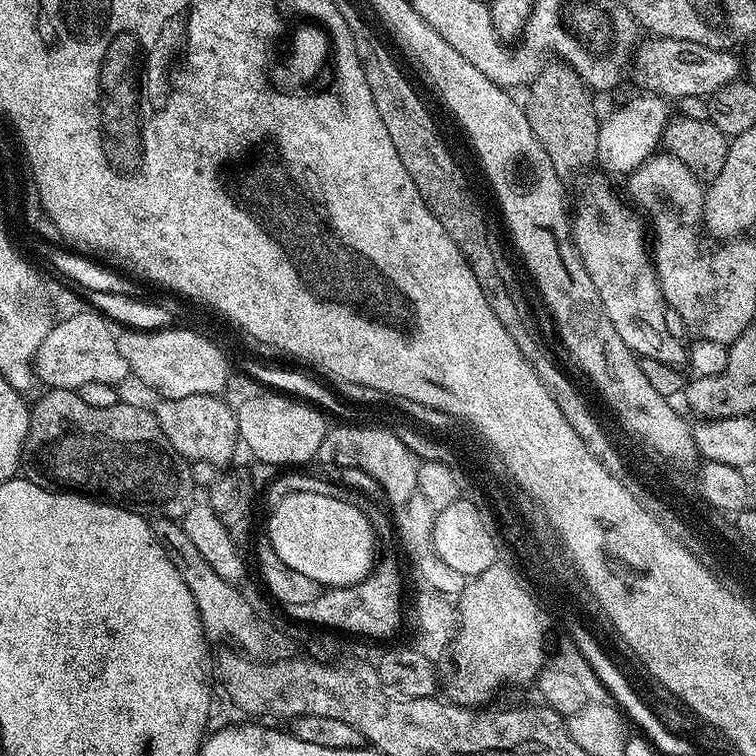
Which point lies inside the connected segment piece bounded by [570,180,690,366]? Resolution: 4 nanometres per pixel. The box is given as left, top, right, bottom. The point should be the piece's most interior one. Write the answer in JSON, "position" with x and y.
{"position":[608,235]}

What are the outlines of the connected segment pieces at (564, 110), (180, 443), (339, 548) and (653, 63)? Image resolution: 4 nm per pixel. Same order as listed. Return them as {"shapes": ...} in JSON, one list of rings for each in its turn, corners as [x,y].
{"shapes":[[[[555,63],[546,65],[533,78],[532,89],[528,92],[528,104],[526,100],[526,111],[530,130],[534,130],[538,142],[542,142],[542,150],[550,154],[550,162],[554,162],[561,174],[568,174],[587,164],[596,164],[601,117],[598,115],[593,89],[588,87],[588,83],[571,65]]],[[[190,394],[186,398],[173,400],[161,399],[154,411],[158,418],[158,426],[162,426],[162,434],[170,442],[170,446],[179,456],[189,462],[197,460],[200,464],[228,464],[238,448],[236,431],[236,413],[233,405],[220,400],[219,395]]],[[[290,494],[271,509],[272,517],[268,520],[267,540],[274,546],[274,554],[290,566],[290,570],[299,570],[306,578],[314,578],[321,586],[329,589],[348,588],[367,578],[378,556],[378,537],[371,528],[363,510],[348,501],[339,501],[319,494]]],[[[652,36],[636,44],[630,57],[630,72],[636,79],[637,89],[665,98],[681,96],[709,97],[722,86],[737,79],[738,60],[728,50],[702,46],[698,42],[682,42],[678,38]]]]}

